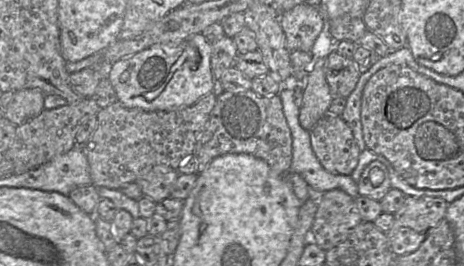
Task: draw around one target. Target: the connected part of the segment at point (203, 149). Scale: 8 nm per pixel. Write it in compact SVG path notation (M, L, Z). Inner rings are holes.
M249 89L239 92L224 90L216 97L206 128L194 150L197 174L201 173L214 158L230 153L246 153L260 158L277 175L285 176L290 172L292 136L279 95L259 96Z

